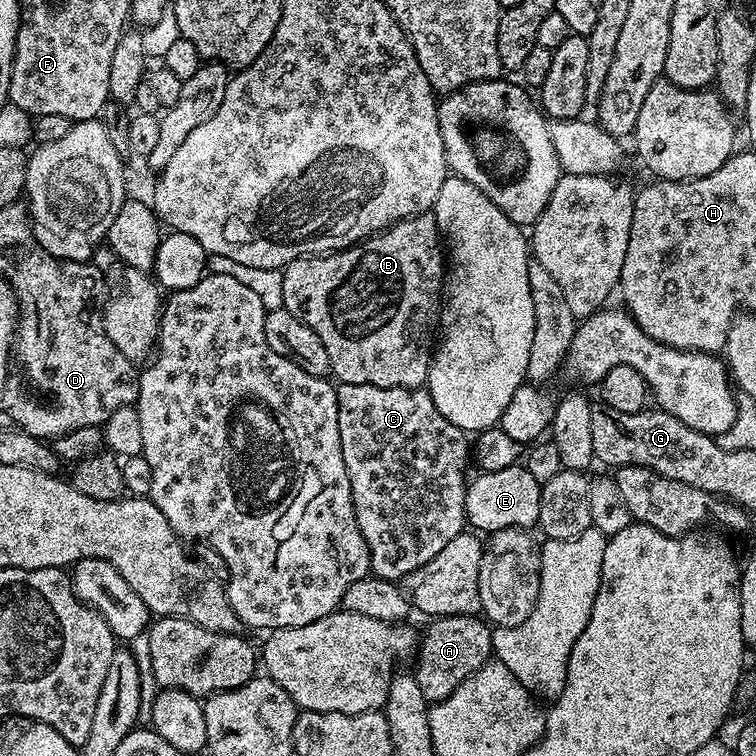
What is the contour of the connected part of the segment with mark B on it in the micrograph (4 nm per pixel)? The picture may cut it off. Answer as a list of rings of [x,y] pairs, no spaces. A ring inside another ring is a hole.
[[[431,212],[392,224],[384,232],[368,236],[351,248],[322,256],[300,256],[282,269],[284,307],[294,314],[326,346],[331,375],[341,384],[383,388],[424,388],[432,364],[434,337],[442,307],[446,279],[446,248]]]

